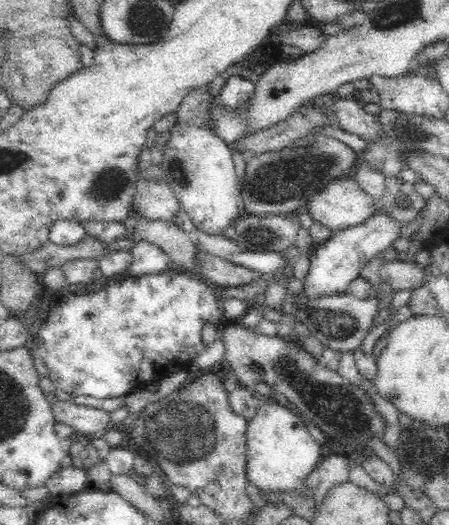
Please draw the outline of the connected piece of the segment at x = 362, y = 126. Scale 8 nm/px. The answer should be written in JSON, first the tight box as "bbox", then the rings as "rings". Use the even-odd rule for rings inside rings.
{"bbox":[330,92,383,142],"rings":[[[335,92],[330,94],[334,97],[333,110],[336,119],[343,125],[346,132],[358,135],[367,142],[376,142],[383,135],[377,115],[370,115],[362,110],[362,103],[353,97],[341,97]]]}

